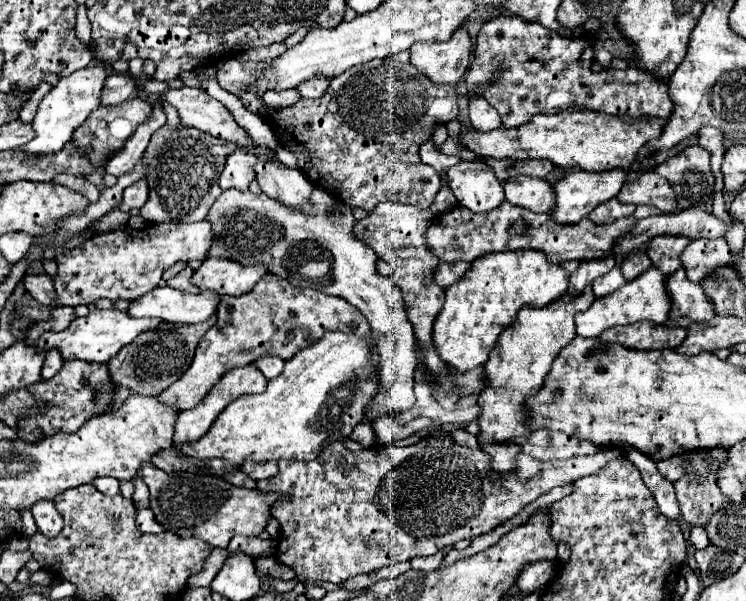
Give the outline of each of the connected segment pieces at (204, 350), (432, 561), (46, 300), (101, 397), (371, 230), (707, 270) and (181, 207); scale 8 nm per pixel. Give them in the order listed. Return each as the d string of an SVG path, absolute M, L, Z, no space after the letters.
M266 274L244 296L222 296L216 324L206 332L196 348L196 356L188 372L160 394L160 402L184 412L194 408L226 370L246 366L260 356L280 356L292 360L300 350L318 342L328 330L354 332L360 338L370 338L372 330L366 318L344 298L326 296L312 288L294 288L286 280Z
M440 550L438 554L432 554L432 556L428 556L428 558L412 558L412 560L410 560L410 566L416 568L416 570L426 570L426 572L430 572L430 570L440 568L444 556L446 556L446 552Z
M42 272L42 274L26 274L24 276L24 286L40 304L56 304L54 282L46 272Z
M68 360L52 380L42 380L40 384L32 384L28 392L48 404L44 406L44 414L36 414L36 416L28 414L20 418L18 436L26 442L36 442L56 432L76 432L94 414L106 412L114 398L114 384L110 380L106 364L88 364L82 360Z
M384 202L384 204L378 204L376 210L372 210L364 220L356 222L354 234L364 244L368 244L378 258L386 260L394 268L394 282L400 286L404 302L410 304L408 320L412 322L414 336L424 350L422 360L426 362L428 372L432 372L436 380L440 380L440 376L448 372L448 366L440 360L440 356L436 354L436 348L432 348L432 322L436 314L440 312L440 308L444 306L444 288L440 288L432 280L432 272L436 272L436 264L440 264L440 260L424 246L426 244L424 234L428 224L432 224L432 216L434 214L430 210L420 210L408 204Z
M724 238L716 240L692 240L682 252L684 270L690 282L698 284L704 276L710 276L716 268L730 264L730 248Z
M164 104L164 110L168 120L152 134L152 140L144 152L148 156L146 180L150 194L144 208L140 208L140 216L148 222L198 222L206 218L208 208L222 194L218 186L220 170L224 168L226 156L238 150L238 146L230 142L222 144L214 136L208 136L192 126L184 126L180 132L174 132L176 124L182 124L182 120L170 104Z

